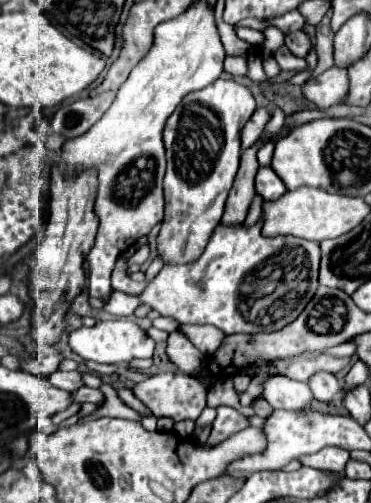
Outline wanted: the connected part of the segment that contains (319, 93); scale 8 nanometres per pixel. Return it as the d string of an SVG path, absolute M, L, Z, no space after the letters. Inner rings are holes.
M330 68L316 80L308 80L304 86L304 96L314 102L320 110L338 106L348 98L348 72Z

